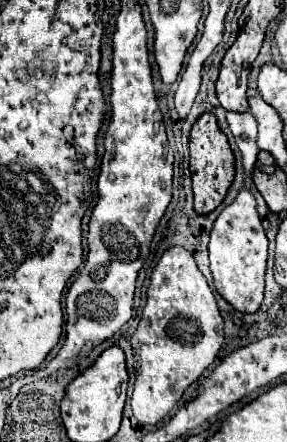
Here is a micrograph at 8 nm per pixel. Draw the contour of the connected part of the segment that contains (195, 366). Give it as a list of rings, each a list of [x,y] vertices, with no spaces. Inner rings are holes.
[[[180,246],[168,248],[150,276],[146,306],[132,334],[136,354],[132,412],[136,420],[142,424],[158,424],[172,410],[184,390],[214,362],[224,342],[222,328],[224,322],[216,298],[198,270],[194,256]]]

